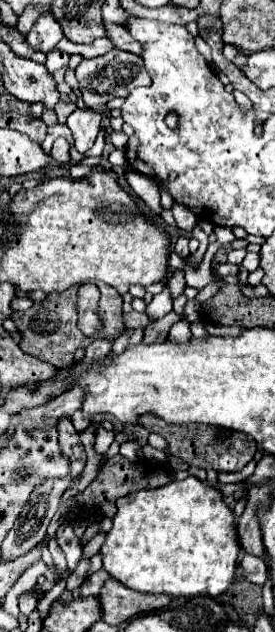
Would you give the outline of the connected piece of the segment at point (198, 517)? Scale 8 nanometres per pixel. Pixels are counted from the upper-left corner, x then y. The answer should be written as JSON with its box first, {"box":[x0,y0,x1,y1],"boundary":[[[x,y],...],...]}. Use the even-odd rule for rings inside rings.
{"box":[99,475,241,597],"boundary":[[[191,475],[183,481],[171,481],[163,487],[135,491],[135,495],[125,495],[117,503],[113,527],[105,535],[105,543],[99,549],[103,557],[103,569],[109,573],[109,577],[141,593],[171,597],[217,597],[231,587],[237,569],[237,555],[241,553],[235,521],[237,517],[223,503],[223,495],[215,487]]]}

